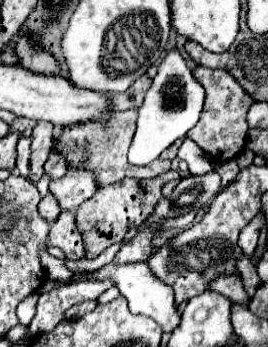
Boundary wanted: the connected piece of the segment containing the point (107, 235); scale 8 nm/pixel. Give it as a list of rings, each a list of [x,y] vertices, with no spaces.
[[[167,171],[159,177],[153,179],[123,179],[119,183],[111,183],[111,185],[103,185],[97,189],[97,193],[85,201],[83,205],[77,207],[77,227],[83,233],[85,239],[85,251],[87,257],[97,257],[101,251],[105,251],[109,245],[121,241],[127,233],[127,229],[143,223],[147,219],[147,215],[153,211],[153,207],[157,205],[157,201],[161,199],[161,187],[171,181],[177,179],[179,173],[177,171]]]

